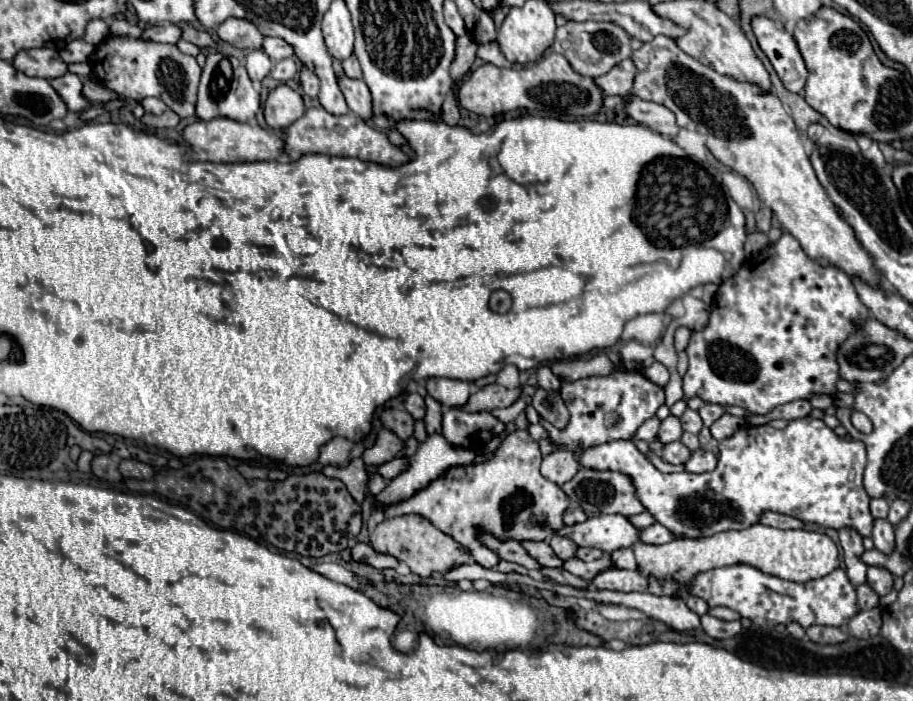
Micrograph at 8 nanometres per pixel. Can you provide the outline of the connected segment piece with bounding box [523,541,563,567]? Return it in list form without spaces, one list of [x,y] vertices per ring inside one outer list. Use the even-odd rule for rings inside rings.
[[[529,541],[529,545],[523,545],[525,549],[527,549],[527,553],[533,557],[533,559],[537,559],[543,567],[563,567],[563,561],[553,553],[553,549],[551,549],[551,545],[547,543],[547,541],[543,541],[543,543],[533,543],[533,541]]]

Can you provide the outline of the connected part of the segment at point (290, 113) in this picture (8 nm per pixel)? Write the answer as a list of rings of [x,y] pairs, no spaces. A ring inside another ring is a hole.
[[[287,85],[273,89],[263,105],[265,121],[271,129],[285,129],[305,113],[303,97]]]

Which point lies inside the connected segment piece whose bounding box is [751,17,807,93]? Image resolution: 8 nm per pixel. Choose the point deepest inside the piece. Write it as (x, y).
(777, 44)

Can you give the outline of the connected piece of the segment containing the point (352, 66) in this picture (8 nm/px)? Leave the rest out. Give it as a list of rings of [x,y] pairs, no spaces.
[[[357,57],[345,59],[345,61],[343,61],[343,69],[345,69],[345,75],[347,75],[349,79],[363,79],[363,71],[361,71],[361,67],[359,67]]]

